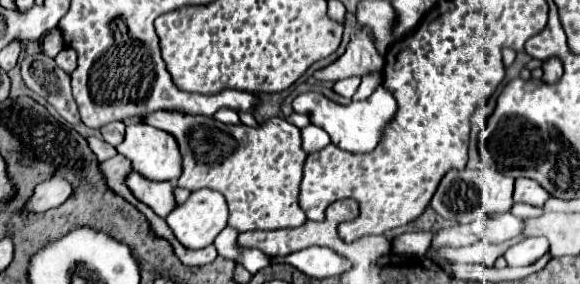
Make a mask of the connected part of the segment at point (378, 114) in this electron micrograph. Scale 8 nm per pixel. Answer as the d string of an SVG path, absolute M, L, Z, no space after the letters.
M378 85L378 89L370 95L370 99L358 101L358 103L340 105L340 103L330 101L322 93L312 93L312 91L300 93L292 103L294 103L292 107L296 113L308 115L308 119L314 125L322 127L330 135L334 145L338 145L340 149L350 151L350 153L368 153L368 151L376 149L376 145L382 139L384 127L394 119L394 113L396 113L396 101L382 85Z

